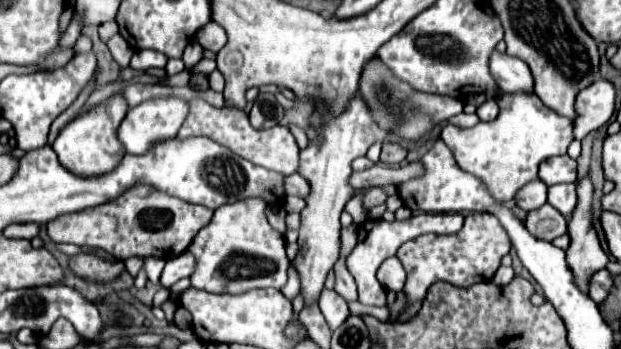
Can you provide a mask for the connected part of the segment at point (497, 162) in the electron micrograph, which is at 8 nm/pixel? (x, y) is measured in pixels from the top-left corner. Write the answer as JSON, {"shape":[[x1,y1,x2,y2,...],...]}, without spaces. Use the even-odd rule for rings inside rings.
{"shape":[[499,95,497,103,499,115,495,121,477,123,471,129,447,123,441,131,441,139,453,151,455,161,463,171,479,177,497,201,509,201,525,183,537,177,541,161,567,153,567,147,573,141,573,121,547,109,537,95]]}

